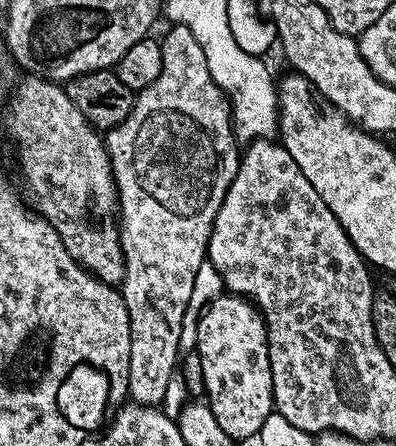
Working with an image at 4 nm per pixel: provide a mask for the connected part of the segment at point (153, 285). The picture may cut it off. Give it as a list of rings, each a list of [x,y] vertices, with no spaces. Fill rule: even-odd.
[[[177,25],[169,28],[166,36],[161,36],[162,52],[164,53],[164,69],[160,69],[160,77],[148,85],[148,89],[137,92],[134,108],[126,120],[118,127],[105,132],[106,151],[110,154],[110,164],[114,170],[114,183],[118,186],[117,210],[122,210],[122,227],[120,223],[120,238],[124,253],[124,281],[120,284],[122,299],[126,303],[130,317],[130,364],[128,365],[128,395],[133,402],[141,407],[157,408],[168,393],[168,385],[176,378],[176,368],[180,363],[180,348],[182,345],[182,326],[184,313],[188,309],[188,301],[192,297],[192,285],[196,281],[196,273],[202,263],[207,262],[210,234],[214,228],[216,215],[232,181],[238,172],[240,162],[239,140],[234,133],[234,125],[230,118],[230,100],[216,85],[212,73],[208,69],[208,61],[204,57],[204,49],[200,49],[200,41],[186,27]]]

